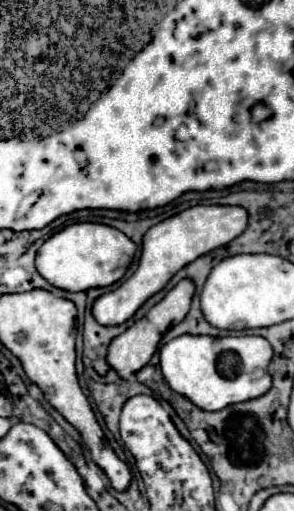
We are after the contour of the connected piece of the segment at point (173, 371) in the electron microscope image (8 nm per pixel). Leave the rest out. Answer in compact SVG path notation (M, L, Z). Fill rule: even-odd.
M181 335L165 343L159 355L161 371L169 387L205 411L219 411L233 403L257 399L271 387L267 365L273 357L273 347L263 337Z

